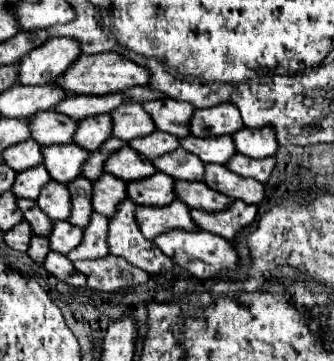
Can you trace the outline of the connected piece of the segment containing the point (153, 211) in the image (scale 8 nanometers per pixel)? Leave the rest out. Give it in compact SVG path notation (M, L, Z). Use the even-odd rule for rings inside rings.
M175 200L175 204L169 204L167 208L137 208L137 222L145 238L153 240L159 234L171 232L171 230L185 230L185 232L197 232L201 230L193 218L191 218L191 208Z

